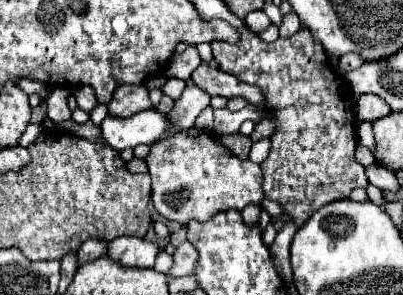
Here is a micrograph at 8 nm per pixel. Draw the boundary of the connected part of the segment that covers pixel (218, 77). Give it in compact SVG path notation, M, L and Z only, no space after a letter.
M201 64L193 74L191 80L195 86L199 86L203 92L207 92L209 96L225 96L225 98L233 98L233 96L243 96L249 102L257 104L257 106L265 106L263 102L263 94L261 90L257 90L255 86L243 84L239 82L233 74L227 74L219 68Z

